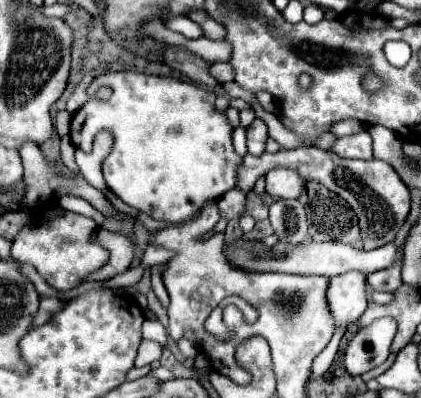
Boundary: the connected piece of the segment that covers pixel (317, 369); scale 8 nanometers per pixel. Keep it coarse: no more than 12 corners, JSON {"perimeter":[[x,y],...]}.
{"perimeter":[[343,328],[335,330],[331,344],[313,360],[309,382],[321,378],[337,354]]}

